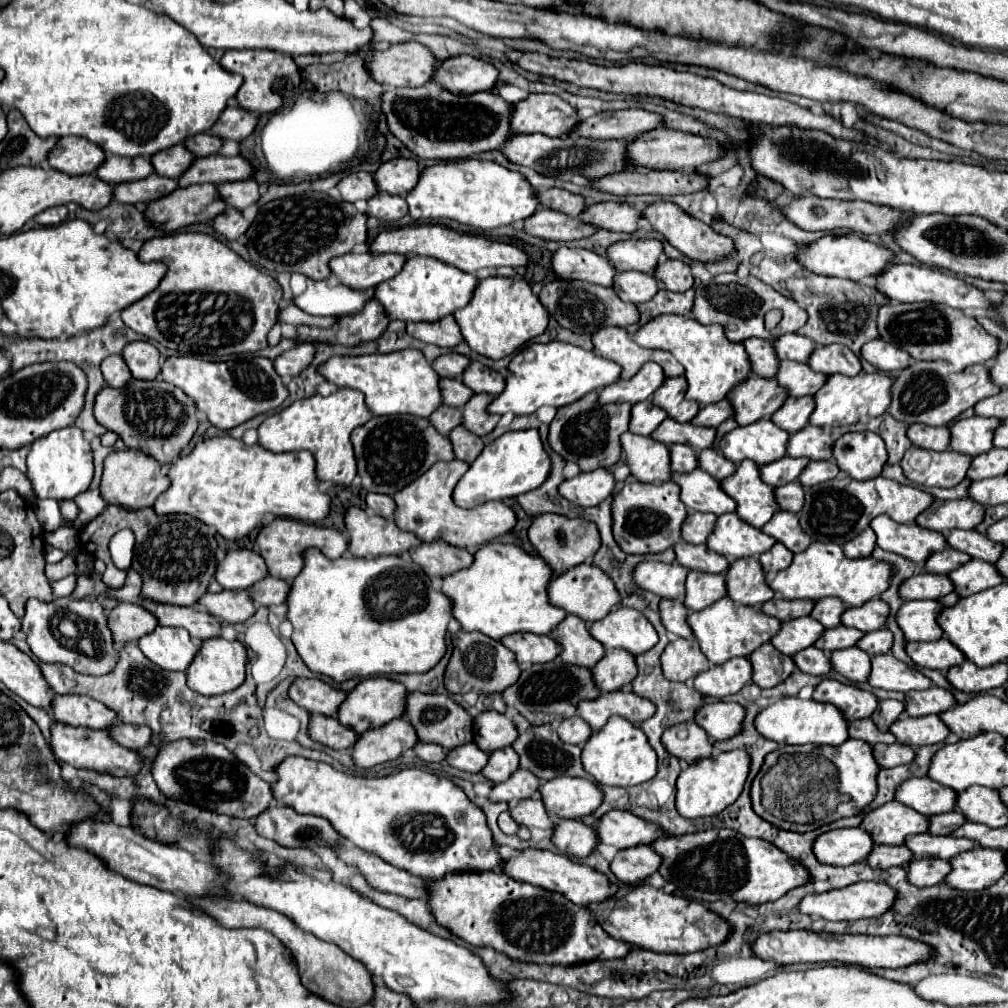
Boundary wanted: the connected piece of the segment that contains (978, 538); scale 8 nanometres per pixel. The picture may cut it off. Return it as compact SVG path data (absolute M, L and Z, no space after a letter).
M953 530L947 536L947 542L951 548L961 550L973 558L981 558L991 564L995 564L1005 550L1005 544L993 542L987 534L981 534L977 530Z

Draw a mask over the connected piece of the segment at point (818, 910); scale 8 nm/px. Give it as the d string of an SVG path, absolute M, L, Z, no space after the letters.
M857 882L847 888L831 890L825 894L811 894L805 896L803 902L799 904L799 910L803 914L809 914L813 918L825 918L825 920L847 920L855 922L861 918L875 918L881 916L883 912L889 912L897 900L897 890L891 888L885 882Z

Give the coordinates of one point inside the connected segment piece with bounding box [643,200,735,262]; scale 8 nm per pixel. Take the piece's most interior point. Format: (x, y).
(696, 240)

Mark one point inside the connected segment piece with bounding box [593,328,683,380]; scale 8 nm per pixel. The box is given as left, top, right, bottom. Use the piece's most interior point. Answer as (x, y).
(614, 343)

